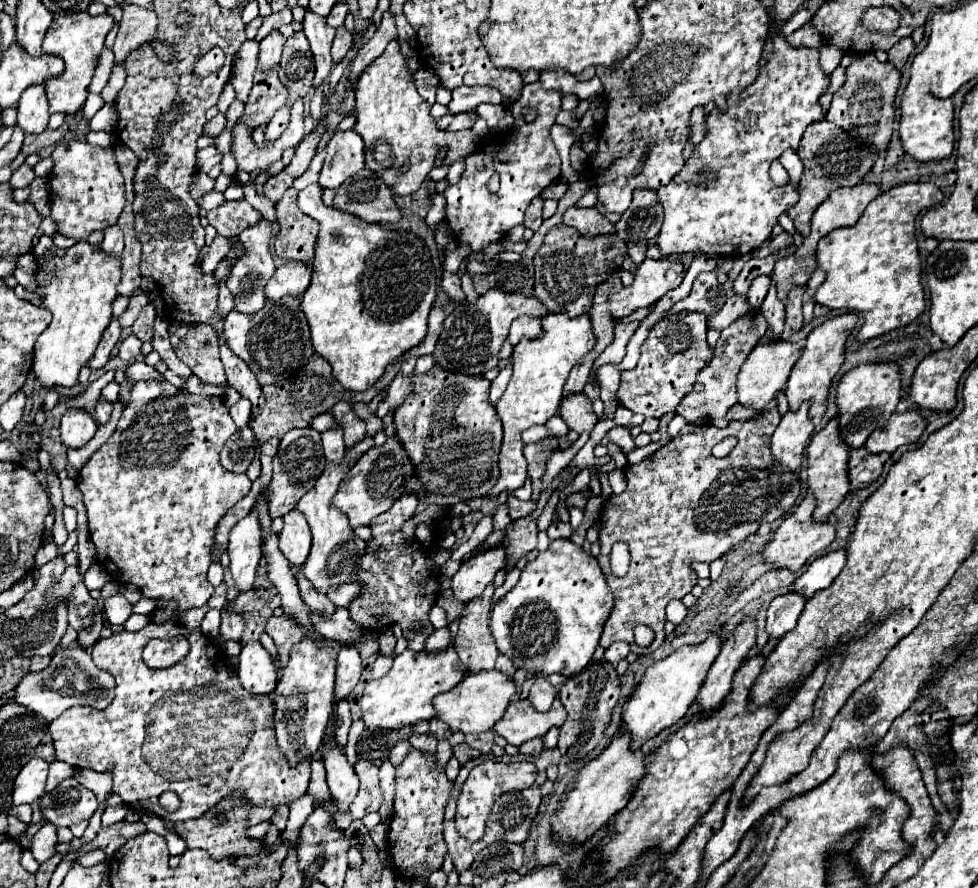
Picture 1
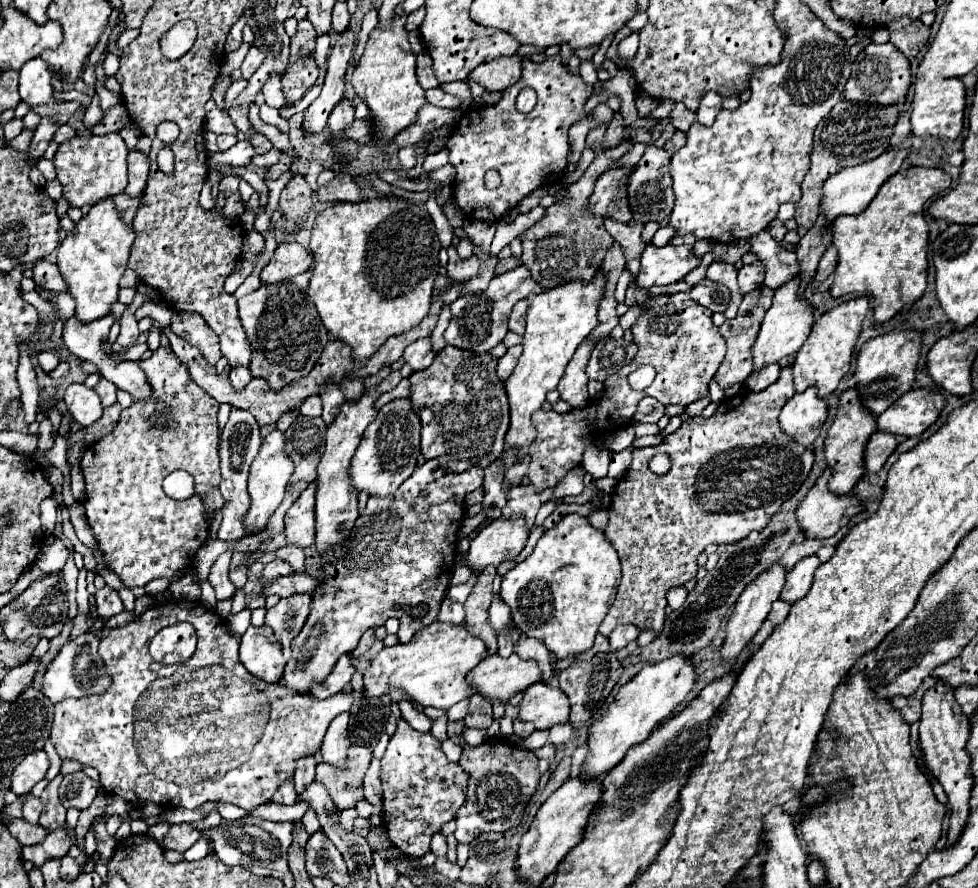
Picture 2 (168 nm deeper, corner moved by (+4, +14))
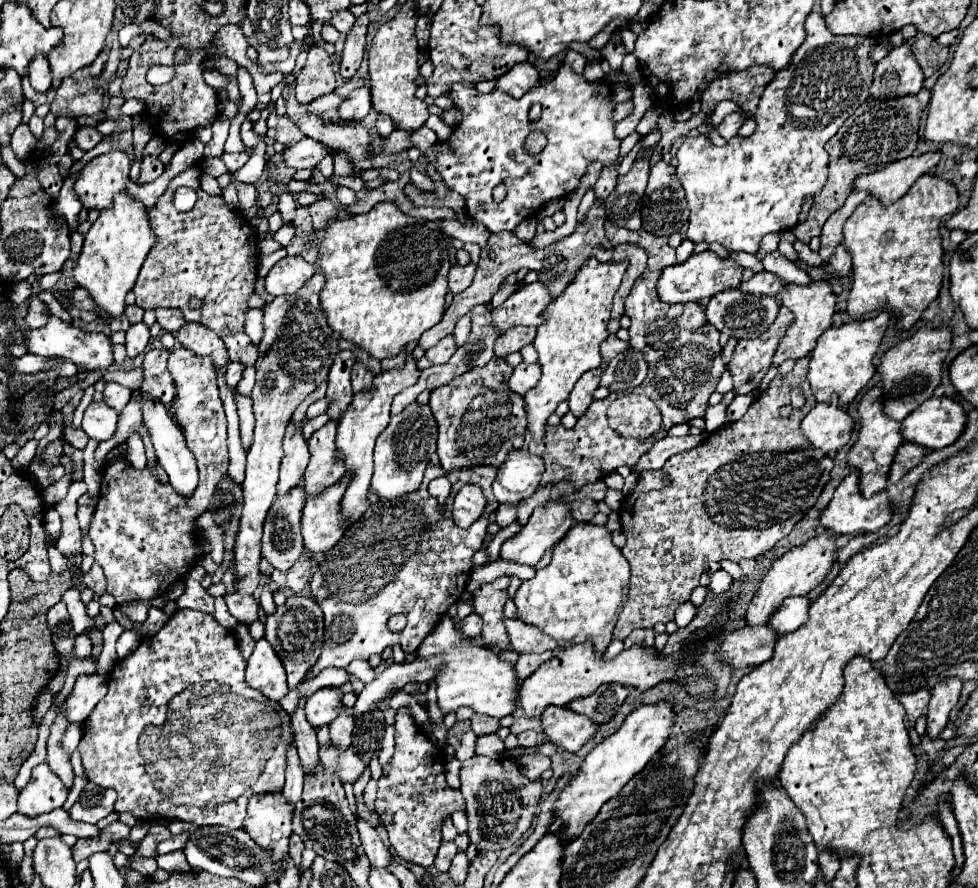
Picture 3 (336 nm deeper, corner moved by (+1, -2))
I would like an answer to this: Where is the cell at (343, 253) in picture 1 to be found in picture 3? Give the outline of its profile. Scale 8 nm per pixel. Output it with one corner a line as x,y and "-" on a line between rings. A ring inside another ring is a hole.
382,202
366,214
332,222
320,242
316,266
326,276
320,306
328,318
328,326
376,360
396,356
402,346
416,342
424,330
438,324
444,314
444,296
448,292
446,276
450,270
448,236
436,222
416,220
392,202

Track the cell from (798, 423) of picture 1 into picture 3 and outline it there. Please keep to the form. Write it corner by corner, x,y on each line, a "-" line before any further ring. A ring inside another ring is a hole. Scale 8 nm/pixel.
836,396
828,402
818,402
800,422
800,432
810,440
814,450
824,454
842,448
852,430
852,418
838,406

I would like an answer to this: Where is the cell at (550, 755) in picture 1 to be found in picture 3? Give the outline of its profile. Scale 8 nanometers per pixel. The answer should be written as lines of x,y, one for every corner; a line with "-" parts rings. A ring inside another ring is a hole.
474,756
462,762
460,774
460,790
466,798
470,844
474,844
480,854
514,846
530,828
534,810
542,798
542,782
526,778
512,760
486,756

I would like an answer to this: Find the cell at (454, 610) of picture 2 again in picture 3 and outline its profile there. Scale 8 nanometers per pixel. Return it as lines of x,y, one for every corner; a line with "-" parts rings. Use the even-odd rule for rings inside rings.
474,612
470,616
466,616
464,620
460,620
460,630
468,636
468,638
476,638
480,634
480,618
474,616

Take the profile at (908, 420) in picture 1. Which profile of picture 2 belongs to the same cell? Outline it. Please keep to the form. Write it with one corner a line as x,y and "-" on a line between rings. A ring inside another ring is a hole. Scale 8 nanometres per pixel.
917,388
903,394
893,406
889,406
877,418
881,432
899,436
921,436
941,414
945,398
939,390

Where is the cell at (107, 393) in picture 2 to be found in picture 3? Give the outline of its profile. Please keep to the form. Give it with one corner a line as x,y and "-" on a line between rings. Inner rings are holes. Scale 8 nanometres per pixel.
108,382
106,384
106,390
104,390
104,402
114,408
118,414
124,410
124,406
130,402
132,398
132,390
130,388
124,388
116,382

